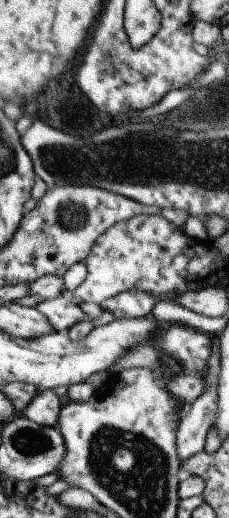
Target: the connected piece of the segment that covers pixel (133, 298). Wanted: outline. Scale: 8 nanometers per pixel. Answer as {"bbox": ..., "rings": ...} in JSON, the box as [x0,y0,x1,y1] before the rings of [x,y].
{"bbox":[102,289,156,320],"rings":[[[133,289],[133,291],[125,290],[123,293],[117,293],[102,305],[102,308],[105,312],[110,311],[114,320],[140,318],[150,314],[150,310],[156,302],[153,295]]]}

